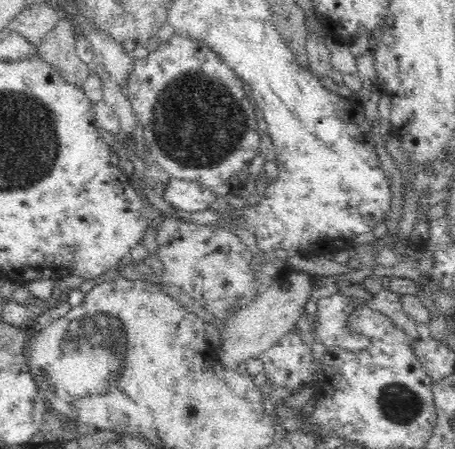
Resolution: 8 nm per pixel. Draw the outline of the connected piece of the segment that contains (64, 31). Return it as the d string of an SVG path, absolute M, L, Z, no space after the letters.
M62 17L62 20L41 40L41 43L36 45L37 53L40 54L40 58L53 65L56 69L60 70L60 76L64 78L64 82L74 84L82 87L86 83L86 79L90 77L91 66L84 63L78 58L76 54L76 25L72 20Z

